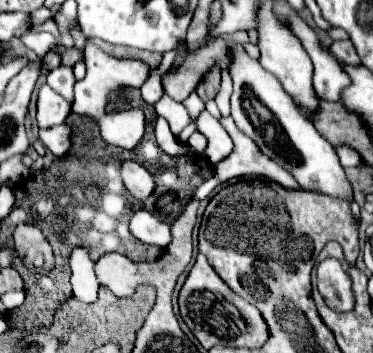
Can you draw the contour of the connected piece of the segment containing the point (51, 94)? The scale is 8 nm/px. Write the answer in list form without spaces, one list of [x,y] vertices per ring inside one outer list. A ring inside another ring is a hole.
[[[41,86],[37,100],[37,124],[39,128],[51,128],[63,124],[71,112],[71,102],[65,100],[49,86]]]

